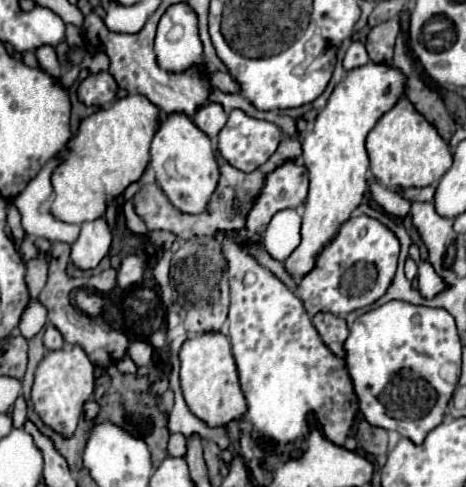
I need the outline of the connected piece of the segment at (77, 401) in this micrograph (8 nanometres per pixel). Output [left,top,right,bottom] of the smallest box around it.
[33,346,95,436]

